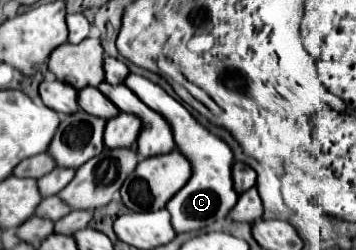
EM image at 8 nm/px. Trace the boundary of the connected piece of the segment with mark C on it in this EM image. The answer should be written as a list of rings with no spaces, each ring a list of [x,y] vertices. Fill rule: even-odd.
[[[129,75],[123,83],[129,85],[129,89],[133,89],[133,93],[137,93],[141,101],[145,101],[145,105],[149,105],[151,109],[157,109],[157,113],[161,113],[173,125],[175,147],[177,151],[185,153],[185,157],[191,163],[191,169],[193,169],[191,179],[165,207],[171,213],[171,225],[175,233],[197,231],[215,223],[217,219],[223,219],[237,203],[237,193],[233,189],[233,179],[231,179],[233,153],[229,145],[221,141],[219,137],[215,137],[213,133],[209,133],[177,99],[167,95],[159,85],[151,83],[149,79],[141,75]]]

